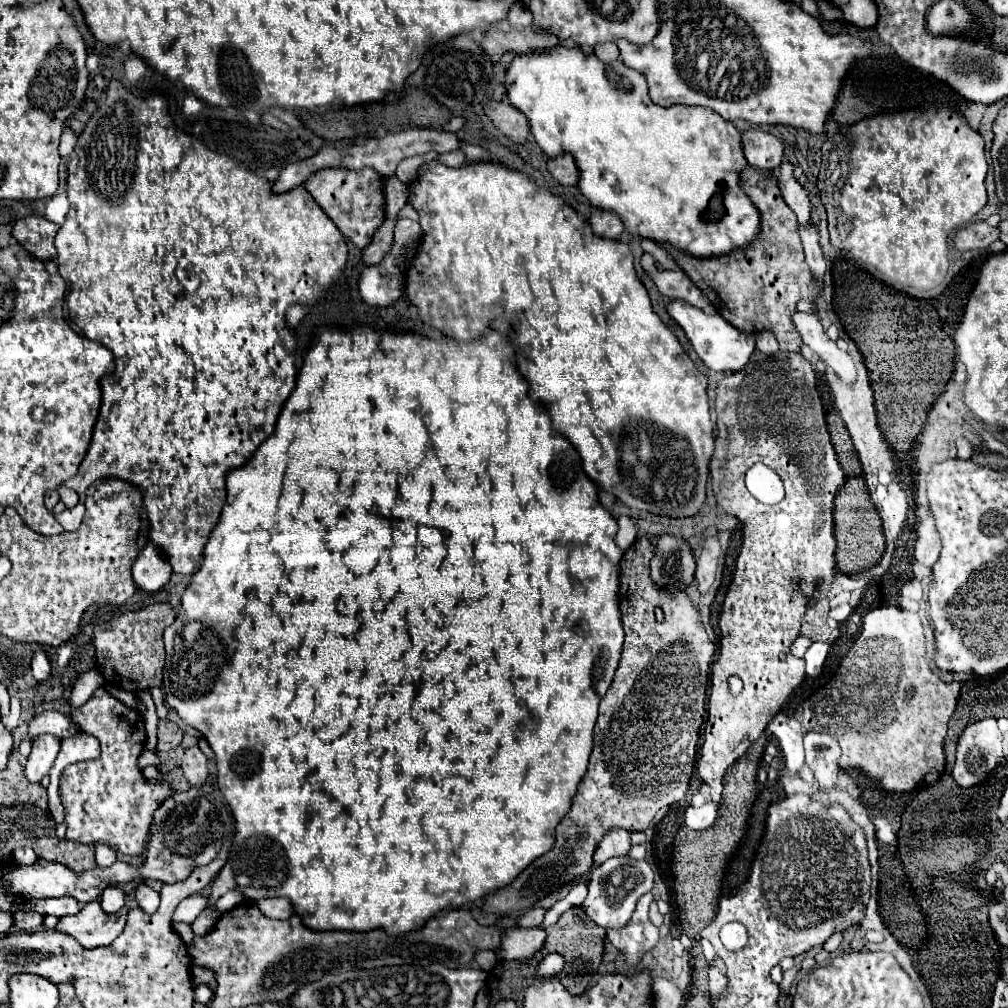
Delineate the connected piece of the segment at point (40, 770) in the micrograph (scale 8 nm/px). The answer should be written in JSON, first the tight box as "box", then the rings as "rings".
{"box":[25,734,61,782],"rings":[[[43,734],[33,740],[33,750],[25,764],[25,778],[29,782],[39,782],[51,770],[59,754],[59,746],[61,746],[61,740],[51,734]]]}

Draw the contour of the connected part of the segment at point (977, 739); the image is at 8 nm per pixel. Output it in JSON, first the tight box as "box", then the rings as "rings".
{"box":[953,718,1003,788],"rings":[[[995,718],[969,724],[957,744],[957,760],[953,778],[961,788],[983,782],[999,764],[1003,764],[1001,732]]]}

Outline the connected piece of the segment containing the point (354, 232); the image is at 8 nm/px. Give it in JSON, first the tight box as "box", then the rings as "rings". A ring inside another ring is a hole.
{"box":[305,168,385,248],"rings":[[[327,168],[327,170],[315,172],[305,182],[305,188],[313,196],[313,200],[335,222],[341,234],[349,238],[357,248],[369,246],[375,230],[385,222],[381,186],[383,186],[383,178],[377,176],[377,172],[373,172],[371,168],[365,168],[365,170]]]}

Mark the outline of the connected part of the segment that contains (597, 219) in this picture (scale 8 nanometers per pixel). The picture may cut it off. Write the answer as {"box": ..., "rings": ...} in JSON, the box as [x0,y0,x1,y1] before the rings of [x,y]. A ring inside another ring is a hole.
{"box":[589,210,623,240],"rings":[[[593,210],[589,224],[593,228],[593,232],[601,238],[613,238],[617,240],[623,234],[623,222],[615,212],[605,212],[605,210]]]}

